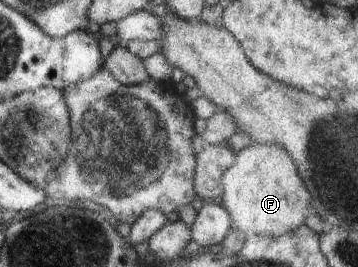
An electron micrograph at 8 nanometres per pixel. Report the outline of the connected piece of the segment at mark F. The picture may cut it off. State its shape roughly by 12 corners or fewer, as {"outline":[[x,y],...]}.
{"outline":[[234,154],[220,205],[245,237],[304,226],[310,195],[290,155]]}

